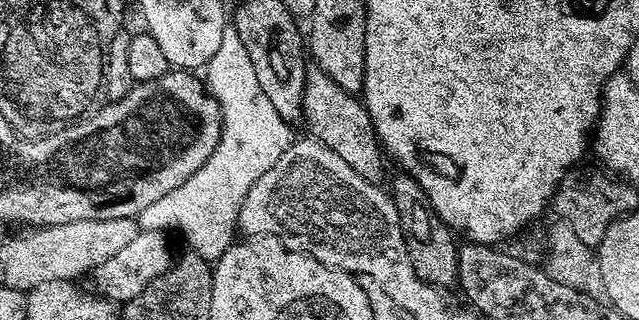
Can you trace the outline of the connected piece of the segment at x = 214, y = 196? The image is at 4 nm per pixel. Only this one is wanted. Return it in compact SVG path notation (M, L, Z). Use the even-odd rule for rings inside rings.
M232 28L224 32L216 56L206 63L204 81L222 113L220 140L199 170L192 172L180 188L172 188L168 196L160 196L160 200L148 204L137 221L142 230L166 232L169 226L179 226L187 240L194 242L193 249L197 253L207 260L216 260L232 244L231 239L222 237L235 232L242 199L289 148L292 126L282 119L282 113L264 94L264 88L256 78L256 68L252 68L252 60L248 60L248 51Z

